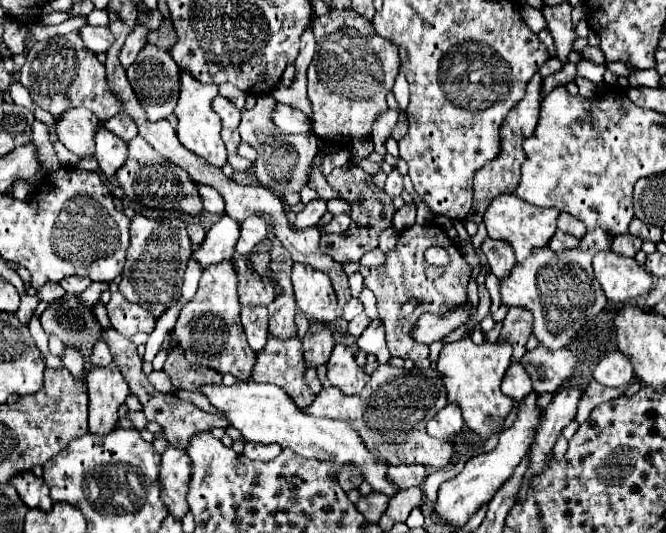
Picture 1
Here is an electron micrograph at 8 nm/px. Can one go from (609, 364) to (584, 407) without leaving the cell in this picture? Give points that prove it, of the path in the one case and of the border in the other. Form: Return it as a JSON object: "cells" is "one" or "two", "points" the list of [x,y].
{"cells":"two","points":[[593,378],[598,383],[602,383],[602,385],[606,387],[620,388],[623,386],[627,386]]}

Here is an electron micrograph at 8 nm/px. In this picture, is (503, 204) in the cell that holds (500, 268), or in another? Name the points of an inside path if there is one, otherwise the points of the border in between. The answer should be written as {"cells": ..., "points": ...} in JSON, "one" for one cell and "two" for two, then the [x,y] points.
{"cells":"two","points":[[488,237],[491,237],[492,239],[499,239],[503,242],[510,242],[511,250],[514,250],[517,262]]}

